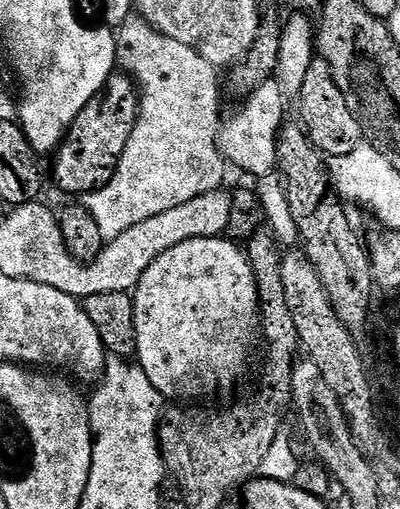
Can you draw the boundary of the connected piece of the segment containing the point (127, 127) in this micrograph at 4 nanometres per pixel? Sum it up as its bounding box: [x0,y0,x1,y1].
[54,74,140,198]

